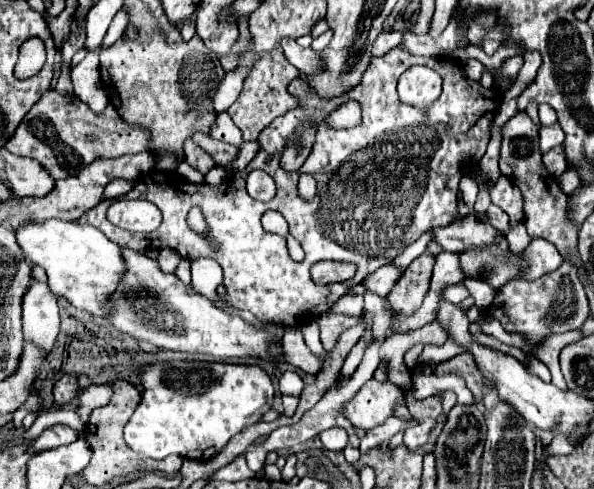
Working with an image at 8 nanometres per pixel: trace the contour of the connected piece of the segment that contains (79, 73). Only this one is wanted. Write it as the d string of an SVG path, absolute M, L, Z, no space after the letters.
M88 51L86 59L78 63L72 69L72 85L74 93L94 111L102 113L108 105L108 95L96 87L96 81L100 81L100 71L98 71L98 53Z

